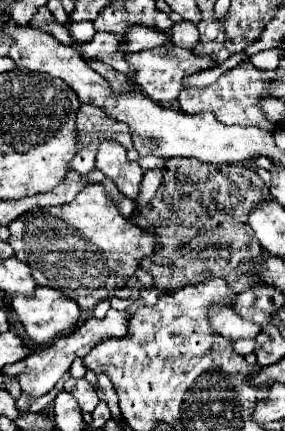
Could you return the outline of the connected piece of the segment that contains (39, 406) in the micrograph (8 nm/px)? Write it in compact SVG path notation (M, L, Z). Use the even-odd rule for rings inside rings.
M67 371L67 373L63 375L63 377L56 383L55 387L49 393L47 393L47 395L43 395L43 397L35 397L35 399L31 401L31 411L41 413L41 411L49 409L57 394L63 390L65 381L67 381L67 379L70 377L69 371Z

